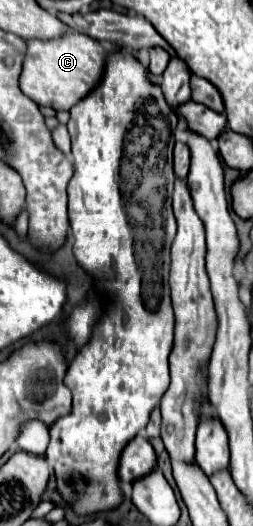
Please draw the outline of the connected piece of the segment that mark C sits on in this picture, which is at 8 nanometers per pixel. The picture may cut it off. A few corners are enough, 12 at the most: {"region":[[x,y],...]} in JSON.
{"region":[[70,32],[28,40],[22,92],[70,110],[104,74],[108,52]]}

